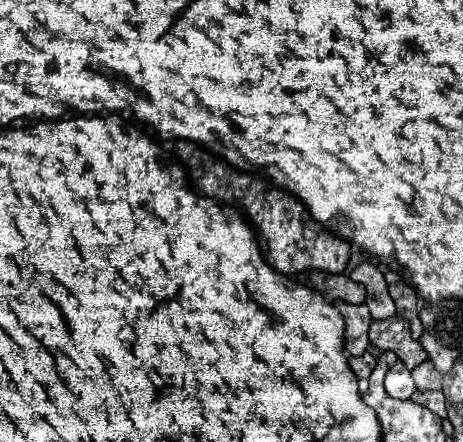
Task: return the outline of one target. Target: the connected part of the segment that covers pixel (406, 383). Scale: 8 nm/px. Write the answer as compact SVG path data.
M401 361L391 365L391 369L389 369L387 377L385 377L385 391L393 399L409 399L415 389L417 387L413 383L413 377L411 377L409 369Z

